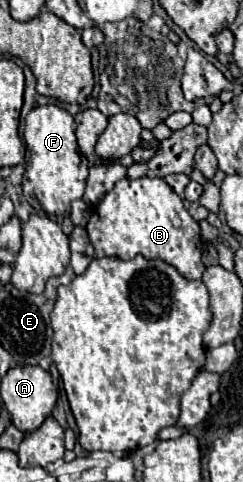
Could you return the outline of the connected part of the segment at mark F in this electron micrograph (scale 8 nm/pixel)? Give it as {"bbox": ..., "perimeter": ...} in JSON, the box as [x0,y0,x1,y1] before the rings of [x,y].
{"bbox":[22,104,88,214],"perimeter":[[[56,104],[36,106],[26,116],[24,142],[30,154],[30,160],[22,178],[24,198],[34,210],[42,208],[46,214],[70,212],[70,202],[82,198],[86,178],[88,178],[88,160],[78,148],[74,118],[70,116],[68,110]]]}

